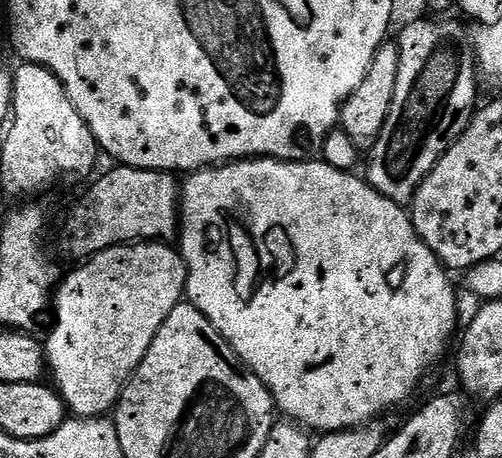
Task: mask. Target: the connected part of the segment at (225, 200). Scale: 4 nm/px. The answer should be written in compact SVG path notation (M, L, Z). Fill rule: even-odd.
M253 158L251 160L234 160L226 164L218 164L211 168L201 168L200 171L191 173L187 177L188 181L183 181L180 193L180 227L178 229L178 251L184 257L184 264L188 268L188 287L186 289L187 299L230 342L230 346L248 365L258 378L272 392L272 400L276 403L277 409L287 419L311 430L316 434L327 434L330 432L351 432L357 428L363 428L365 424L370 424L381 419L383 412L388 412L391 408L396 408L399 404L404 404L416 392L416 387L420 384L420 379L427 374L428 368L432 368L448 352L448 343L452 340L452 335L456 332L456 292L452 289L452 280L449 269L440 263L439 258L426 246L423 238L416 233L416 228L412 224L411 215L401 205L395 204L390 198L386 198L377 188L372 187L367 179L356 177L352 172L343 172L334 166L325 164L323 159L313 158L310 160L269 160L267 158ZM256 196L272 196L272 216L260 216L260 200Z

